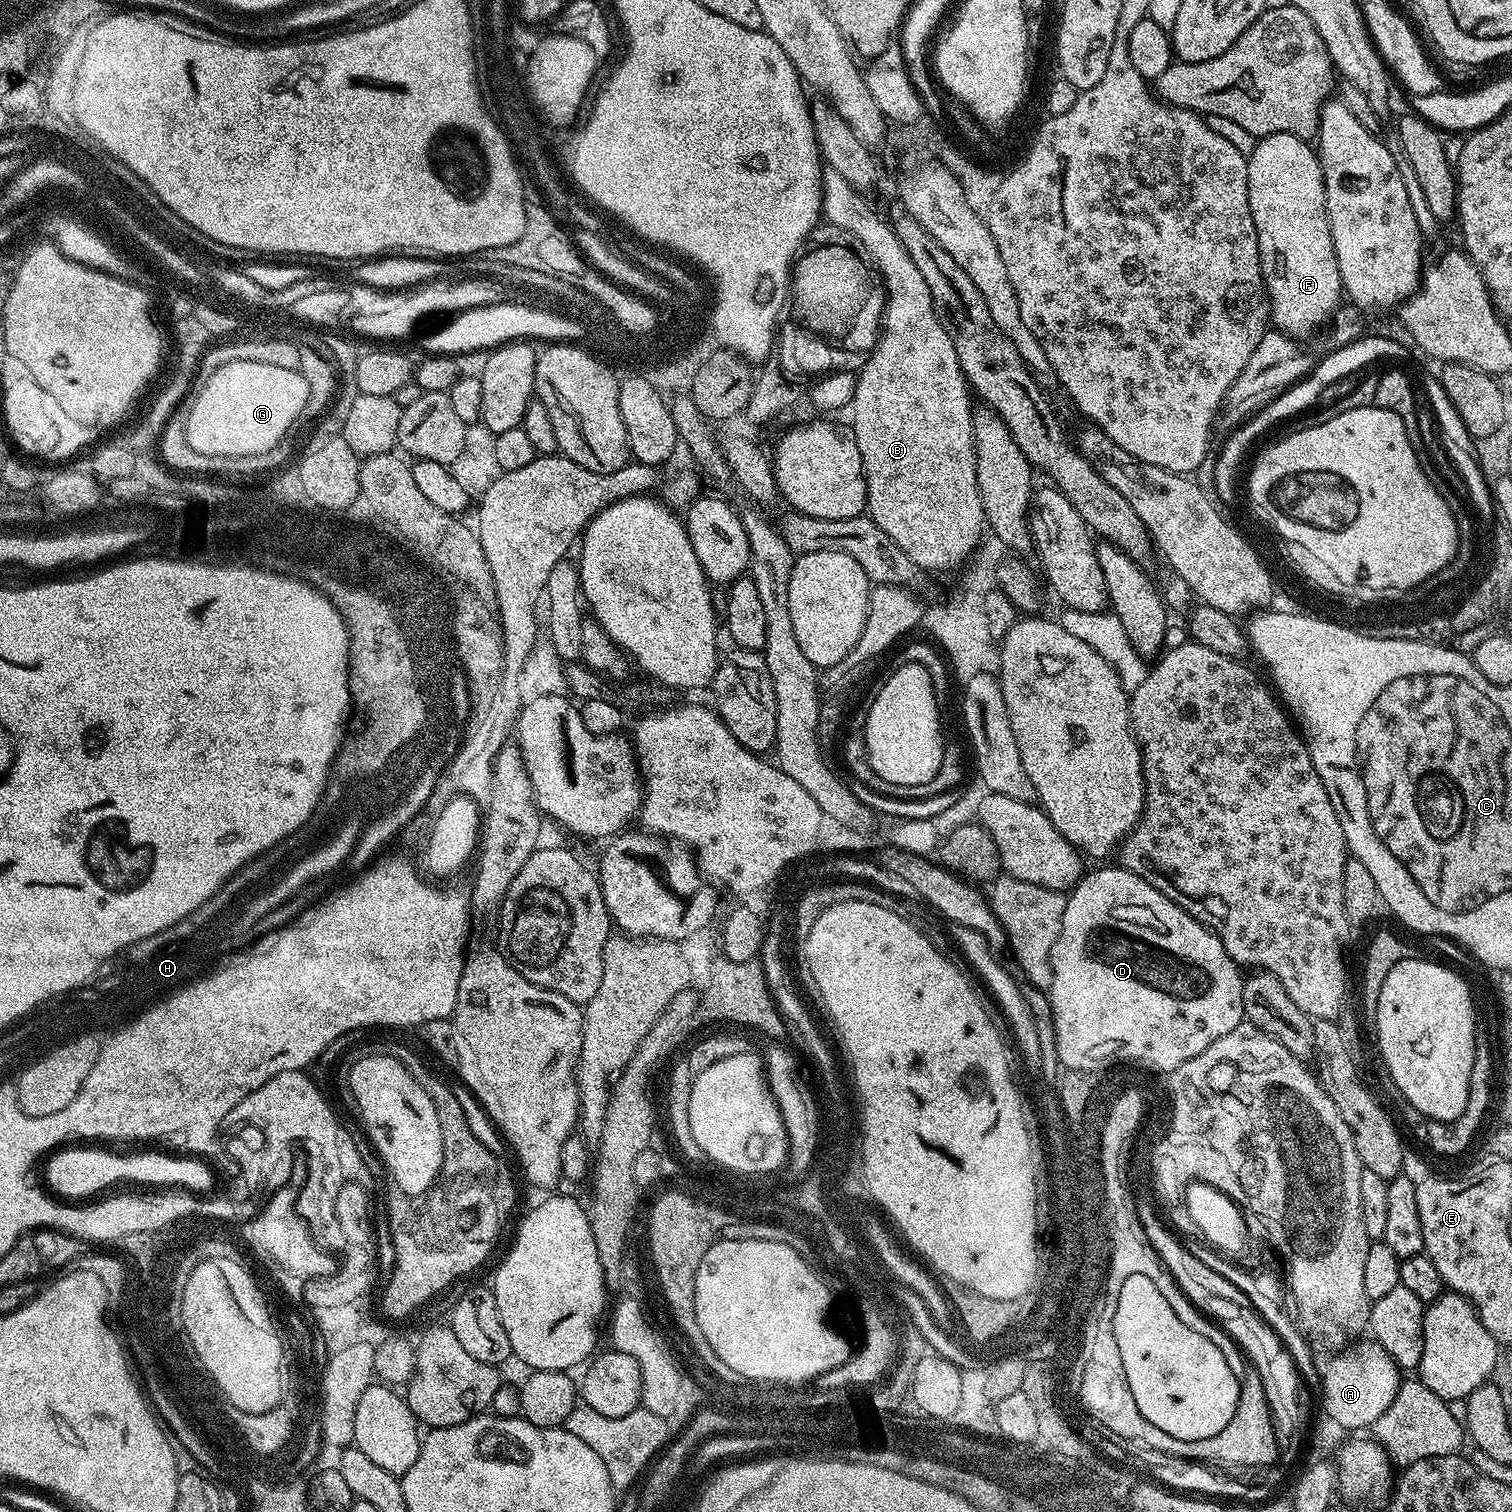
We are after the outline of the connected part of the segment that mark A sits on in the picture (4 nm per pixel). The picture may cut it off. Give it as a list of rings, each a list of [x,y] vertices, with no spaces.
[[[1373,1340],[1355,1341],[1329,1360],[1322,1374],[1321,1409],[1341,1422],[1345,1431],[1371,1427],[1395,1400],[1402,1383],[1401,1369]]]

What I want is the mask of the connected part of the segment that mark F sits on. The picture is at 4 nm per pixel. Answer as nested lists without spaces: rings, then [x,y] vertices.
[[[1270,134],[1257,139],[1254,150],[1247,153],[1248,157],[1248,193],[1250,194],[1250,214],[1254,218],[1254,226],[1258,234],[1258,246],[1260,247],[1260,265],[1262,266],[1262,278],[1264,279],[1264,291],[1270,320],[1279,331],[1293,338],[1305,338],[1311,332],[1319,333],[1331,321],[1337,308],[1342,304],[1342,285],[1340,283],[1340,271],[1338,270],[1338,258],[1334,254],[1334,242],[1328,225],[1328,211],[1326,210],[1326,194],[1324,193],[1324,175],[1320,165],[1319,155],[1309,141],[1298,138],[1294,134]]]

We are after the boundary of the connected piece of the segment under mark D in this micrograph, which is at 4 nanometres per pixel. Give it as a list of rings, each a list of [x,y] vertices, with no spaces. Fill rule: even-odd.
[[[1113,866],[1100,868],[1097,872],[1081,875],[1080,883],[1067,893],[1066,914],[1062,914],[1062,930],[1058,934],[1058,942],[1054,942],[1052,951],[1052,987],[1050,999],[1052,1002],[1052,1017],[1056,1031],[1056,1049],[1062,1064],[1077,1064],[1077,1066],[1091,1066],[1106,1062],[1106,1057],[1113,1054],[1133,1056],[1135,1060],[1155,1062],[1155,1064],[1181,1064],[1190,1062],[1190,1058],[1198,1058],[1210,1042],[1218,1042],[1222,1034],[1230,1034],[1234,1026],[1244,1020],[1242,1006],[1242,986],[1244,976],[1241,969],[1232,961],[1230,954],[1226,954],[1226,946],[1214,935],[1205,924],[1200,924],[1182,906],[1170,902],[1166,894],[1154,890],[1150,882],[1138,878],[1130,870]]]

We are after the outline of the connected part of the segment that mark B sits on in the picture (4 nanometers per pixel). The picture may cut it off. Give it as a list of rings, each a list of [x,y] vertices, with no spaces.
[[[829,167],[823,169],[820,190],[823,219],[837,224],[857,240],[855,243],[870,257],[884,285],[884,315],[878,339],[856,376],[856,389],[850,405],[850,427],[858,442],[858,454],[862,458],[866,478],[867,515],[920,569],[957,565],[967,561],[977,551],[976,543],[980,540],[980,531],[985,531],[986,521],[976,477],[972,425],[974,400],[964,371],[960,368],[954,342],[950,342],[950,334],[936,316],[926,278],[922,278],[918,266],[914,266],[914,258],[906,254],[906,246],[898,242],[898,234],[894,234],[891,224],[881,213],[879,216],[875,206],[864,197],[867,195],[861,189],[850,186],[838,170]]]

